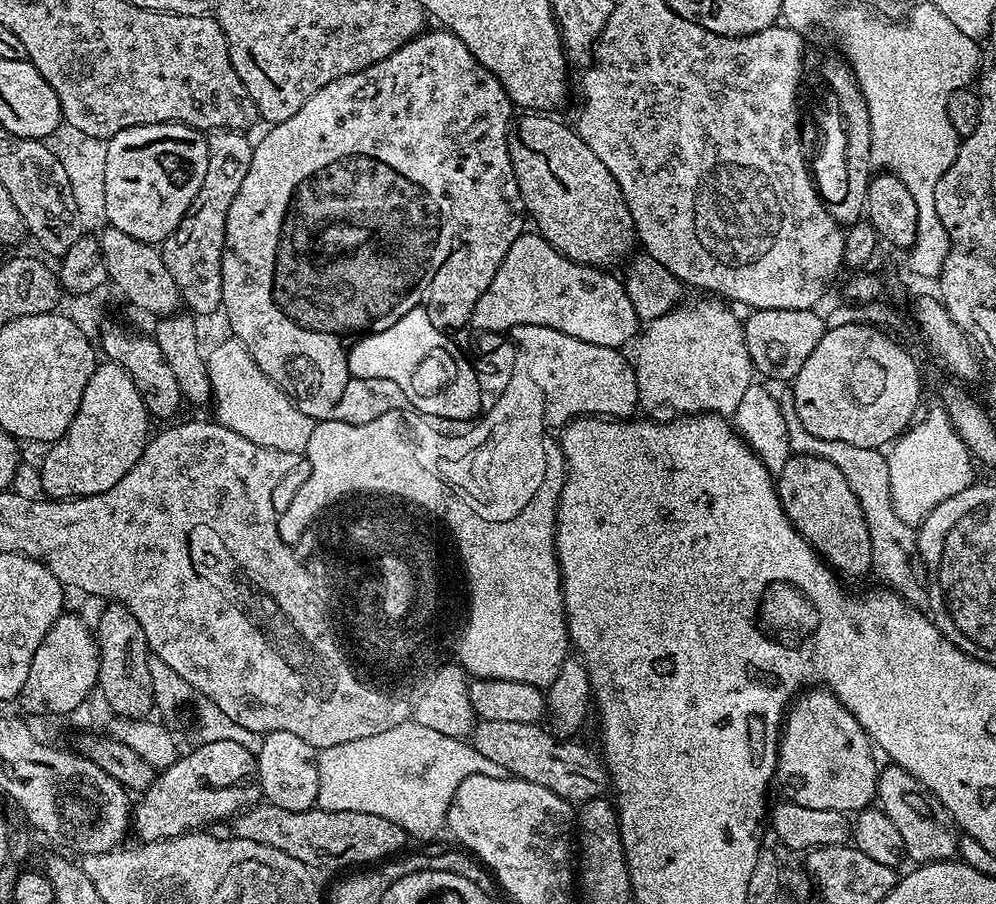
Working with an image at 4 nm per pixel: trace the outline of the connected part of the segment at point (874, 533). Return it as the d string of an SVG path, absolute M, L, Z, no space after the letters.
M771 380L765 387L768 394L776 400L785 418L791 451L797 456L820 456L824 460L834 462L834 466L842 470L850 490L854 490L854 498L858 498L858 506L862 506L862 514L870 530L871 571L874 576L876 572L883 587L889 588L891 592L897 592L913 608L923 609L928 602L928 571L920 557L920 547L916 541L917 533L904 524L895 512L891 498L890 466L887 455L878 448L850 446L850 442L814 438L814 434L805 432L802 418L798 418L794 410L791 383L787 380Z

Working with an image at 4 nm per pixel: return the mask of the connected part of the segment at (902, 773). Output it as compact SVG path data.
M888 762L879 769L876 781L878 806L894 822L902 834L905 857L913 865L933 864L935 860L951 860L957 855L958 829L952 823L952 816L933 792L925 790L902 766Z

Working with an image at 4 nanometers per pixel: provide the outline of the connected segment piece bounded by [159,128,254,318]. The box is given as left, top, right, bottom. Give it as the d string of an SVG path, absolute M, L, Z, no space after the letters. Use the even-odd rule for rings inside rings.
M214 128L207 133L206 178L202 178L202 186L198 186L198 194L194 194L194 202L190 202L190 210L186 210L182 222L178 222L176 229L159 245L162 262L166 262L166 270L170 270L178 286L183 307L200 318L211 312L219 313L224 302L222 254L226 242L226 214L230 214L230 206L242 187L242 178L246 178L250 170L254 147L253 141L244 136L247 135L235 128Z

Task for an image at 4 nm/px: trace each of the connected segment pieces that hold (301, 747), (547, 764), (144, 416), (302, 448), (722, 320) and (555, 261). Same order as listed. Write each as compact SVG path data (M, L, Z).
M286 730L267 733L262 742L262 750L256 756L263 799L274 806L282 806L282 810L306 812L313 807L320 785L317 755L317 749L312 748L310 742L302 742L302 738Z
M480 720L470 733L470 742L478 754L486 754L490 762L498 762L507 775L546 786L546 790L554 790L563 800L583 802L609 791L608 769L595 751L592 753L584 744L575 744L575 739L561 738L540 724Z
M111 362L97 363L94 374L90 374L90 382L86 382L86 390L82 390L82 402L78 406L78 414L70 422L66 434L55 441L47 449L44 461L40 464L40 484L44 487L43 495L57 500L66 500L74 496L93 496L102 494L122 478L138 462L142 450L150 439L150 417L143 398L138 394L138 386L130 378L130 374L121 364Z
M227 338L206 352L210 386L212 387L212 404L216 408L215 419L234 434L258 442L258 446L270 446L270 450L307 453L310 434L314 434L317 421L312 420L289 398L278 385L250 358L246 346L235 338Z
M698 296L698 299L688 302L685 301L670 312L661 316L661 318L649 321L645 328L641 331L637 339L636 356L634 355L633 368L635 370L635 380L638 382L639 409L649 419L657 423L668 423L671 420L679 419L683 415L700 415L701 412L710 412L713 416L722 416L732 418L738 408L738 404L742 399L742 394L746 393L749 386L754 383L754 369L752 367L752 359L750 358L750 350L746 346L746 338L744 337L744 325L741 317L736 317L728 308L729 305L723 299L712 296Z
M521 234L506 250L506 258L498 266L498 274L494 274L494 282L478 298L478 302L472 311L471 327L480 332L504 332L507 333L514 326L529 324L530 327L546 326L553 328L562 334L570 334L582 342L594 342L594 346L606 346L607 348L625 347L628 339L635 337L638 332L638 321L634 314L634 306L630 306L630 298L626 294L623 283L611 276L611 271L603 267L592 267L579 264L570 258L558 254L544 241L539 234Z

